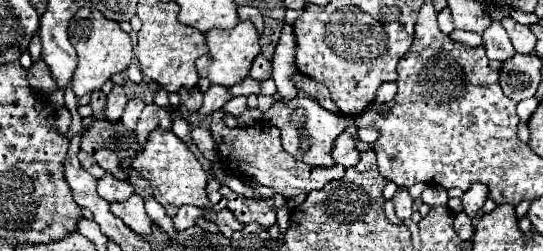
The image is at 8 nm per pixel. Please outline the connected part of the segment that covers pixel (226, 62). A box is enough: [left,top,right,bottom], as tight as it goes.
[196,22,260,86]

